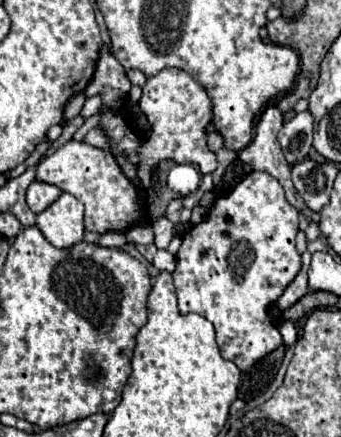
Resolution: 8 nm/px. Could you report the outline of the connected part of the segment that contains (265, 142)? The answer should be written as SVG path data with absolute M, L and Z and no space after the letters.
M267 105L267 107L261 111L259 119L257 119L255 135L253 135L251 143L249 143L249 145L239 153L239 159L241 159L243 163L251 165L255 171L265 171L265 173L277 177L277 179L281 181L283 189L285 189L287 201L289 201L295 209L303 211L311 221L319 221L319 213L307 209L307 205L303 203L301 195L295 191L295 187L293 187L293 183L291 183L291 165L285 161L285 157L283 157L283 153L281 153L281 147L279 147L279 143L277 143L277 131L281 129L281 125L283 125L283 115L281 115L281 111L277 109L277 105Z

